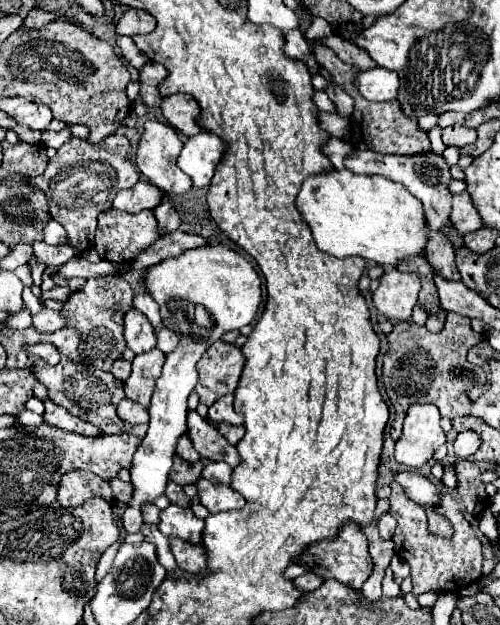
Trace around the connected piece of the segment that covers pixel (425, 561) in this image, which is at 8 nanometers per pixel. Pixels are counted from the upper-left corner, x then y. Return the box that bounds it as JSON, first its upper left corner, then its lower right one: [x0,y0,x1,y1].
[389,482,483,596]

